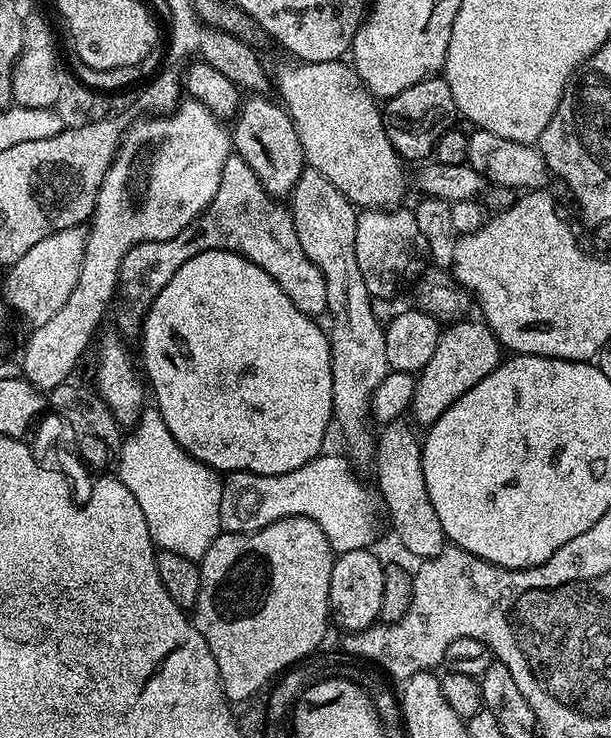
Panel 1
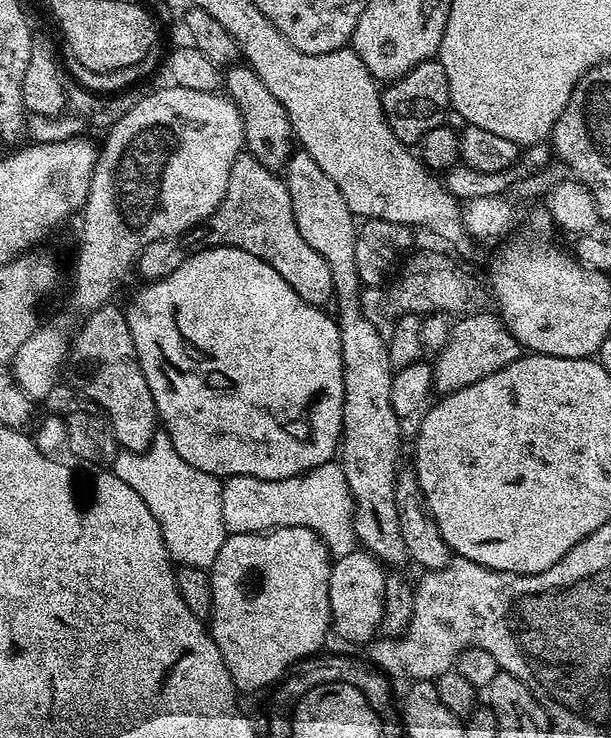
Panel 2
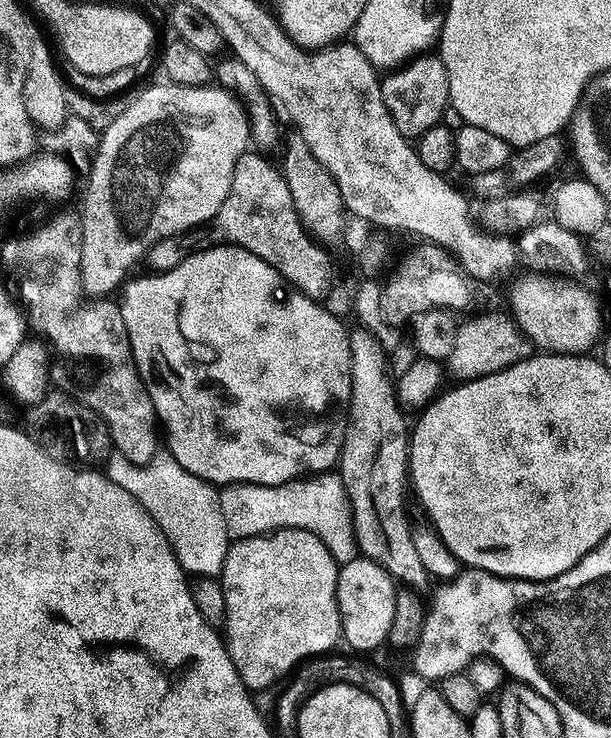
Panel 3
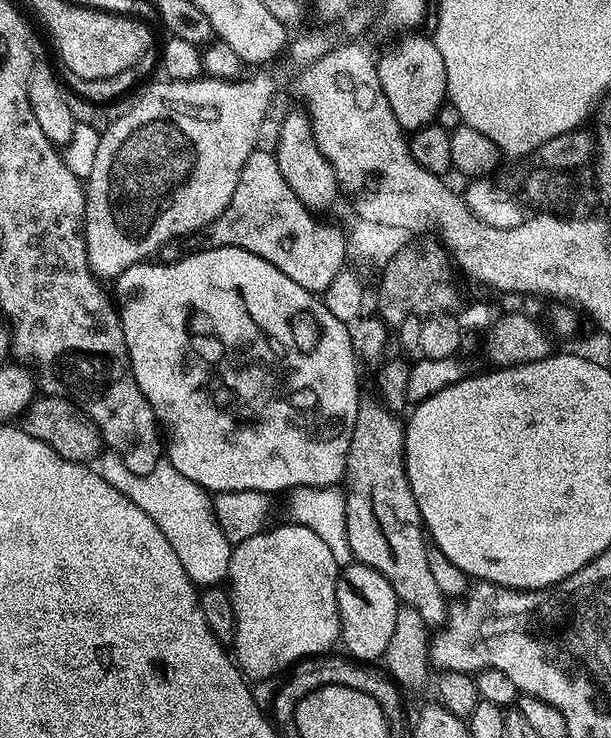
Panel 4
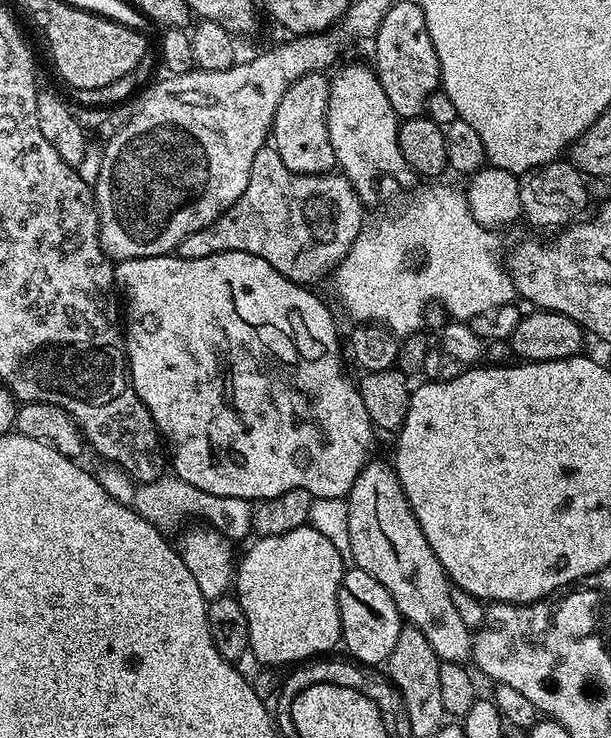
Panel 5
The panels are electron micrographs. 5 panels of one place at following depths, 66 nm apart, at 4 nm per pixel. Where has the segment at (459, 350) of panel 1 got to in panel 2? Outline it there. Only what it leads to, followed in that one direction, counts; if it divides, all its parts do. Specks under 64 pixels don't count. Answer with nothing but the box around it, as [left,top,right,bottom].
[432,311,521,396]

